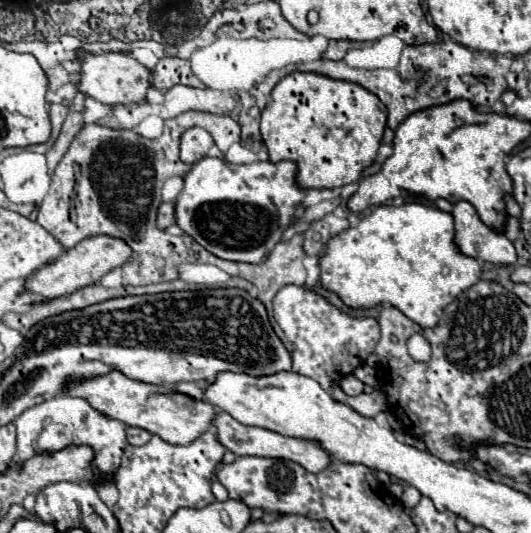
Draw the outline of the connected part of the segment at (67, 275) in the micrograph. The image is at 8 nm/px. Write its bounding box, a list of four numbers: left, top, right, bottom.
[25,235,131,301]

